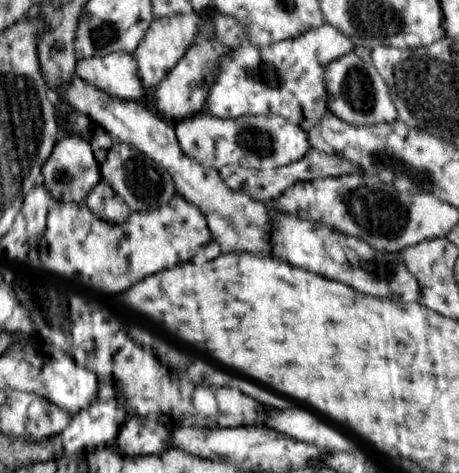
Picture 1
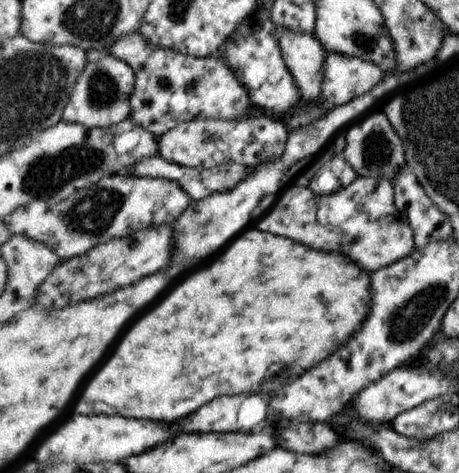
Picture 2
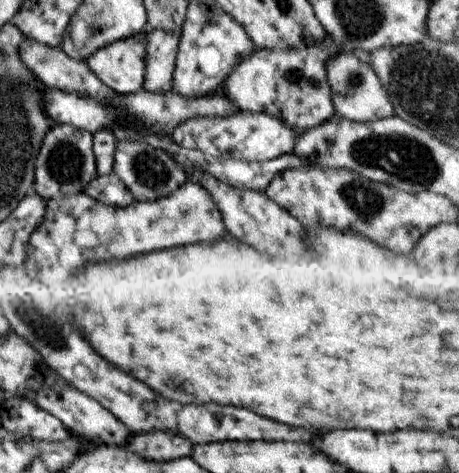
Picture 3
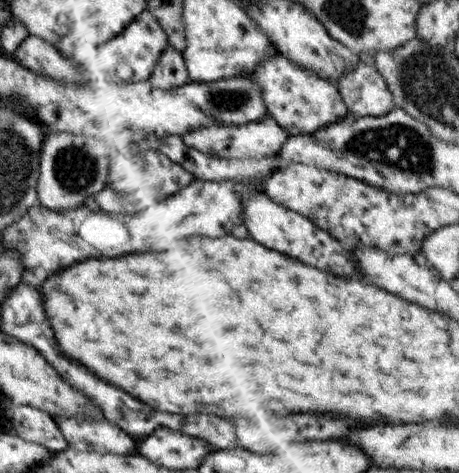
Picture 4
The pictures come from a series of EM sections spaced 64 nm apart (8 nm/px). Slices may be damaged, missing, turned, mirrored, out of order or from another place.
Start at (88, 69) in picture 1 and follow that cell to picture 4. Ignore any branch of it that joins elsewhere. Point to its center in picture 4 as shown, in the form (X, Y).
(131, 57)

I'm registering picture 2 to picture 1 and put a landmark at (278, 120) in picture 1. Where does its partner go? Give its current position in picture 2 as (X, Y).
(184, 121)

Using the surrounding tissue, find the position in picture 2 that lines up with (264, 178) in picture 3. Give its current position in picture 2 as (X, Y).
(195, 186)

